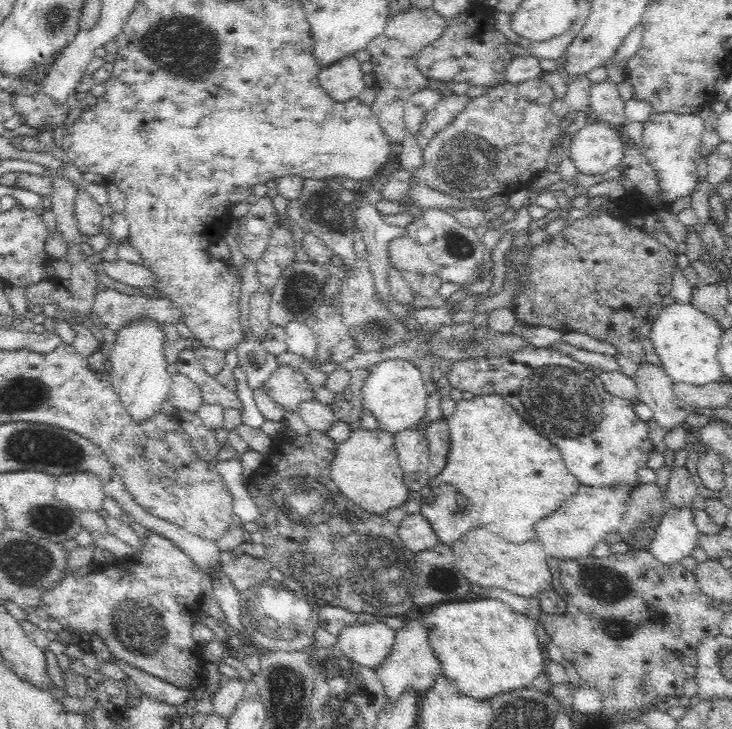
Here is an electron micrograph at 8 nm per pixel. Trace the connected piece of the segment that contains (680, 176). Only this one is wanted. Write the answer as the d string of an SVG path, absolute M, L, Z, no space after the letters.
M676 112L656 114L652 113L643 126L644 138L639 144L641 153L645 156L648 164L654 169L656 181L658 181L658 197L646 199L642 194L632 193L614 201L620 217L636 214L645 216L654 213L656 205L670 208L671 204L689 196L698 184L699 177L694 163L697 149L701 146L701 136L705 128L704 121L696 114L678 114Z

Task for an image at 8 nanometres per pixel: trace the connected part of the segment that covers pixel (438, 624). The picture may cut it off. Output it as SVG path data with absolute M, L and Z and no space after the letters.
M484 598L474 602L439 603L431 608L432 612L420 618L420 625L426 630L432 652L440 661L443 676L459 688L462 695L476 700L492 698L500 692L532 686L532 682L545 673L546 652L534 633L535 627L528 616L514 611L504 601Z

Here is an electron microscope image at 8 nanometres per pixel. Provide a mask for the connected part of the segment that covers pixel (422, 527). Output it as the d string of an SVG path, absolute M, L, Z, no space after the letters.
M410 514L397 526L397 534L415 555L439 545L438 537L422 514Z

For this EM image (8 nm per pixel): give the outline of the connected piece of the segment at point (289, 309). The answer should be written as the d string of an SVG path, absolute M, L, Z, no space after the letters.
M296 261L294 264L288 265L270 292L271 302L268 306L268 320L271 324L285 327L289 322L304 323L316 312L317 308L328 303L329 301L324 297L324 282L326 282L328 274L324 268L316 265L316 262Z

